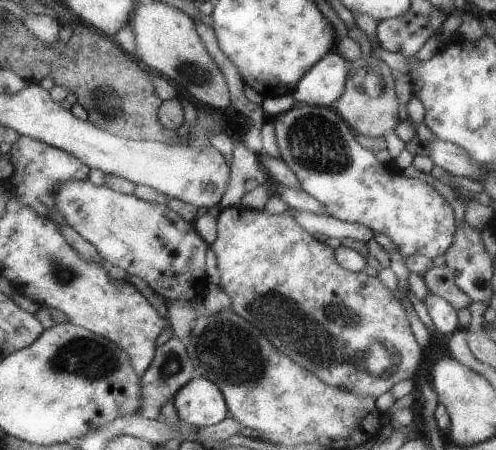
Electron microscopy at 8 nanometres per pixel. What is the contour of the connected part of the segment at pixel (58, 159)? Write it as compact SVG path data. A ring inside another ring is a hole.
M20 136L20 140L11 145L6 157L13 166L14 174L11 174L9 182L13 182L14 196L36 214L43 216L46 216L47 210L54 209L51 195L57 184L69 180L83 181L89 176L89 168L75 156L25 136Z

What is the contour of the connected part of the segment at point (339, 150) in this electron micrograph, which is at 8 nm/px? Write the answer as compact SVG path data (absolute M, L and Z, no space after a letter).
M298 104L270 121L280 160L295 174L299 187L323 206L325 215L339 221L361 224L373 233L387 236L403 257L420 255L433 260L447 251L456 230L451 206L430 184L405 178L399 170L378 162L373 153L355 141L355 133L333 108Z

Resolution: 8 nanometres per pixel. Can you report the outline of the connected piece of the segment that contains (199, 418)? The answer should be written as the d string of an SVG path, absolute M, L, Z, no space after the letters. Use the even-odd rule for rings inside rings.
M202 377L192 378L174 396L179 421L193 426L209 427L227 416L225 400L215 384Z

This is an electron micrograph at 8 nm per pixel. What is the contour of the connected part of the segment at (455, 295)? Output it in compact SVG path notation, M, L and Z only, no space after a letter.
M433 266L421 277L427 292L443 298L455 311L471 304L469 298L454 284L454 274L449 268Z

